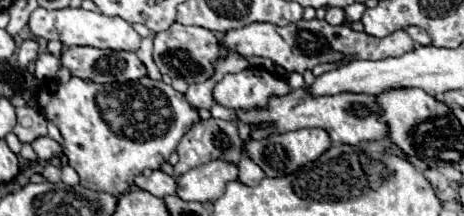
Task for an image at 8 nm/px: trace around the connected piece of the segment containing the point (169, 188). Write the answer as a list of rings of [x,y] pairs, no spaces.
[[[155,170],[149,178],[145,178],[143,174],[139,174],[135,178],[135,186],[141,188],[141,190],[151,192],[157,198],[163,198],[167,194],[175,194],[177,192],[175,178],[171,174],[167,174],[167,172],[163,172],[163,170]]]

